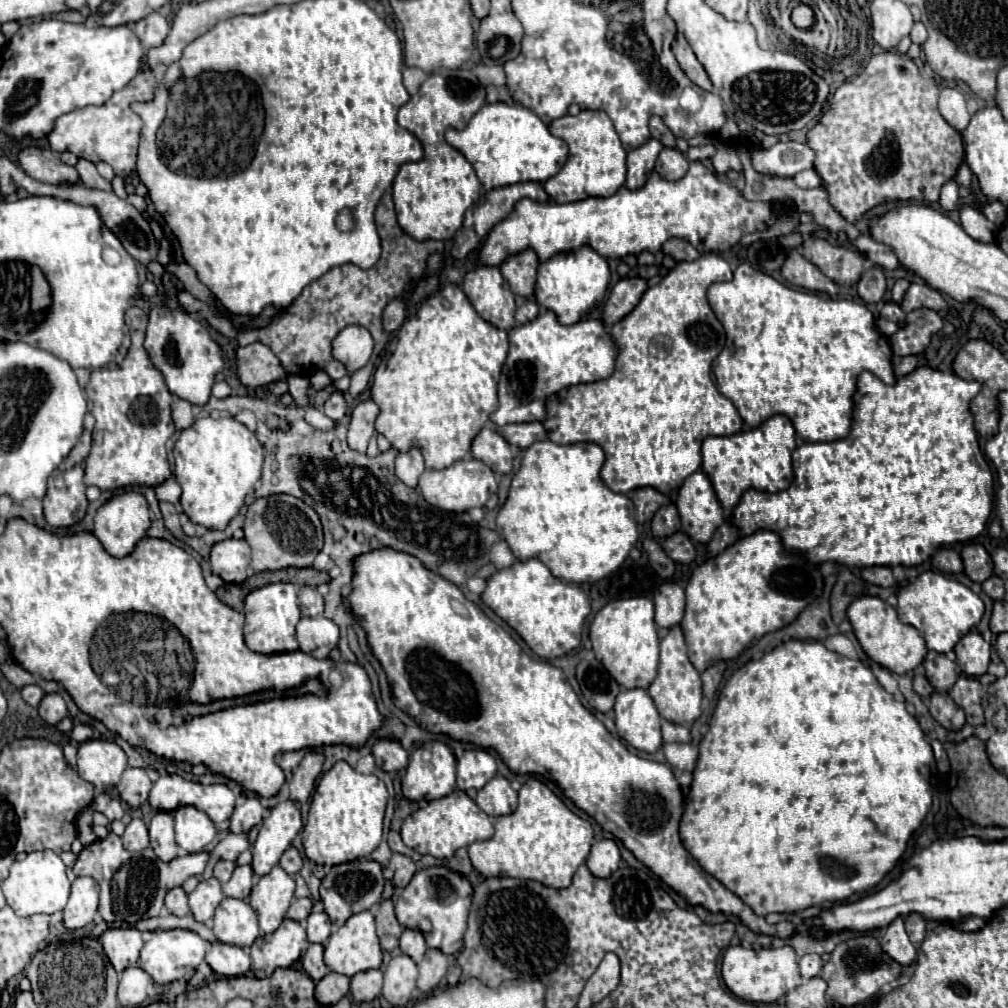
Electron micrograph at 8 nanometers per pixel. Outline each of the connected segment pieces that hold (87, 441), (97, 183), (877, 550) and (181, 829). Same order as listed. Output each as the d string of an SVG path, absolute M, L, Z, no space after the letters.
M83 430L81 438L77 440L77 444L73 446L73 450L69 452L69 456L65 458L65 462L61 464L61 470L69 470L75 464L83 462L87 458L87 454L89 454L89 448L91 448L91 430Z
M79 160L75 164L75 168L77 168L79 176L81 176L81 184L83 186L87 186L87 188L99 188L99 190L107 190L107 192L111 190L111 182L107 182L105 178L99 176L99 172L97 172L97 168L95 168L93 162Z
M917 366L913 372L909 372L903 378L897 378L897 382L893 386L883 384L877 376L873 376L871 372L861 372L859 380L857 380L857 392L855 392L855 402L857 402L857 416L853 420L853 428L849 432L847 438L843 440L835 440L835 442L805 442L801 444L795 452L793 452L793 468L795 468L795 480L789 486L789 490L783 492L761 492L761 490L747 490L739 504L733 508L731 514L731 522L741 530L743 536L753 534L757 530L773 530L781 536L783 544L787 550L795 550L805 554L813 564L821 564L821 562L839 562L845 566L917 566L921 562L925 562L929 556L933 556L937 552L937 548L941 546L949 546L949 544L957 544L957 542L967 542L971 538L975 538L977 534L983 532L987 518L991 514L991 506L993 506L993 474L991 468L987 464L987 460L983 458L981 450L979 450L979 442L977 442L977 432L973 426L973 414L969 410L971 400L977 396L977 392L981 390L981 384L977 384L975 380L963 380L953 372L941 372L941 370L933 370L929 366Z
M181 806L173 812L175 816L175 840L187 852L201 852L211 844L217 834L211 818L195 806Z

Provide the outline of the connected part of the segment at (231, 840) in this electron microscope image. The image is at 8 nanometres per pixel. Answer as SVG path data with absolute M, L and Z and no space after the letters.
M229 832L229 834L213 848L211 860L209 860L203 876L205 876L205 878L211 878L211 876L213 876L213 864L217 864L219 860L231 860L231 862L235 862L237 856L239 856L243 850L247 850L249 846L251 846L251 842L249 842L249 834L247 834L247 832L241 832L241 834Z

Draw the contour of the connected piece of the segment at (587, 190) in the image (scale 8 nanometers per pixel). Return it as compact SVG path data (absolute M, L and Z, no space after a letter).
M581 110L577 116L561 116L549 124L549 132L569 146L569 160L561 172L543 182L545 192L559 204L585 200L585 196L613 196L625 184L627 152L613 122L601 110Z

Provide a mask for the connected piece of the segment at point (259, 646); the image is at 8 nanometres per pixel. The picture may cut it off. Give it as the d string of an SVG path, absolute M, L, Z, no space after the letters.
M267 584L247 594L245 598L245 644L259 654L297 650L295 626L301 618L297 588L293 584Z

